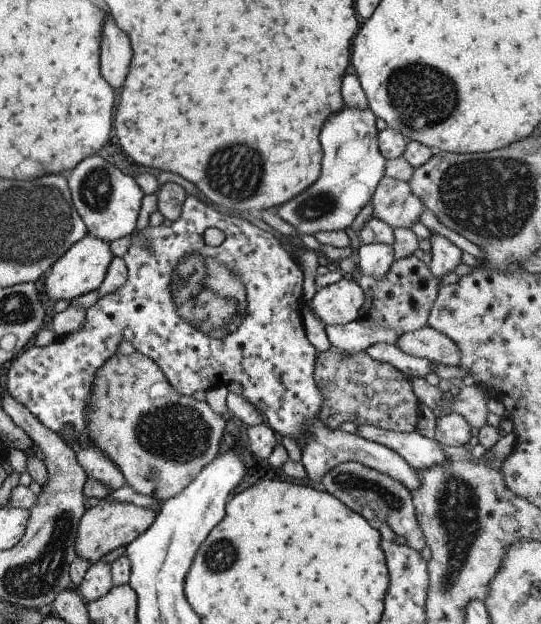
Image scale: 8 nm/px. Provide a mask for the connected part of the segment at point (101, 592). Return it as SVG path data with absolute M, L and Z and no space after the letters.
M95 561L89 565L85 571L83 580L77 589L80 598L87 600L87 603L102 598L111 590L110 564L103 561Z

